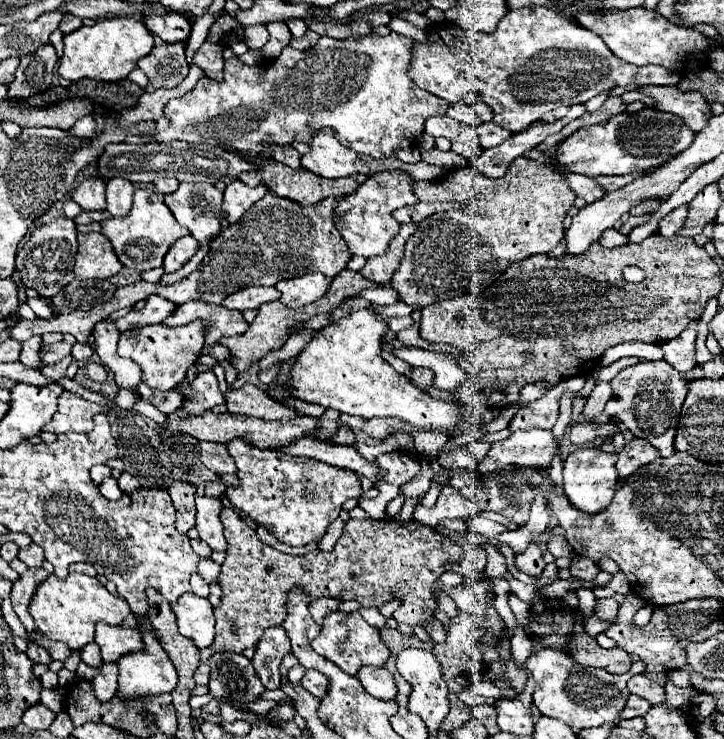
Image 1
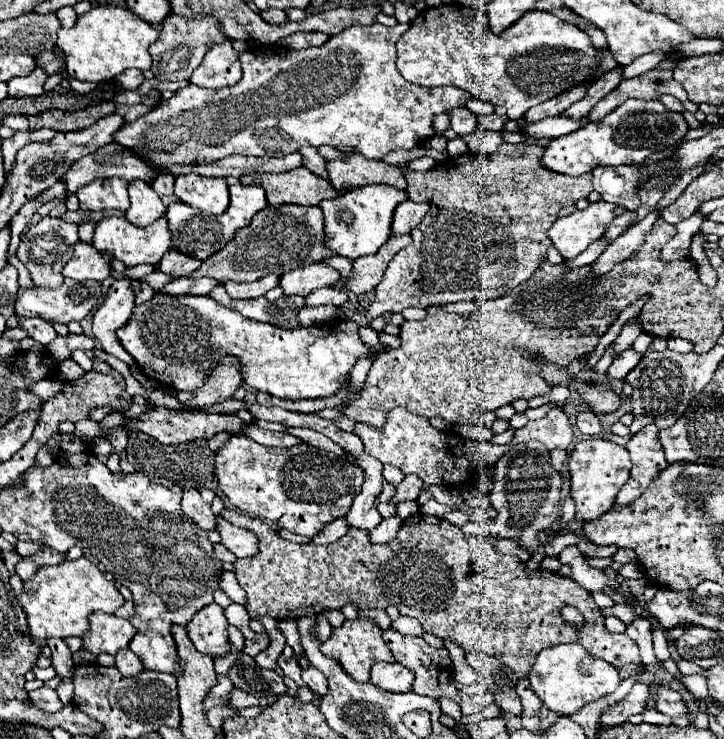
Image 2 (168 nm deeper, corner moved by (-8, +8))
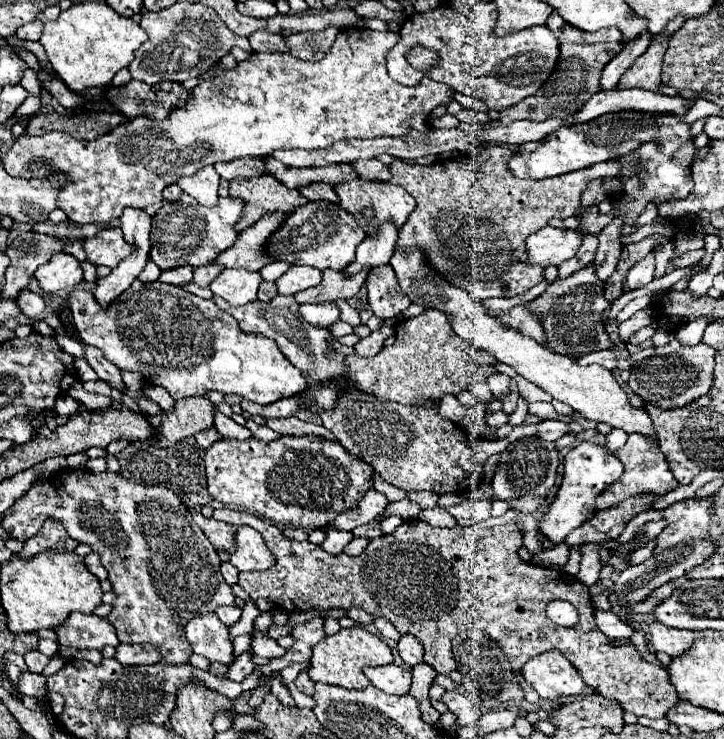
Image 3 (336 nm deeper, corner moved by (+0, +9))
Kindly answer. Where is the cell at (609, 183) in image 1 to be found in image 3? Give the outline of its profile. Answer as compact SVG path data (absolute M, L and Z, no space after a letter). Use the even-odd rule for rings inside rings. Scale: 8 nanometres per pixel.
M621 217L613 219L601 233L599 233L599 249L597 249L597 257L595 257L595 265L597 265L597 277L601 281L607 281L619 263L619 255L621 255Z

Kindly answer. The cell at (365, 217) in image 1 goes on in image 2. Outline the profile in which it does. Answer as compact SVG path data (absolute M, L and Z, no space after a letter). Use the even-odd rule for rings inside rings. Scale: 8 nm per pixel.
M361 186L361 190L351 190L333 200L323 200L319 208L323 210L323 246L333 254L345 258L359 258L375 254L389 238L389 226L393 220L393 210L407 200L407 192L393 190L393 186Z

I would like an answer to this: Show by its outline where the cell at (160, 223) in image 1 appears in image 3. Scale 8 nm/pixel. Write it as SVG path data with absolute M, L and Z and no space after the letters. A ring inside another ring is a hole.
M109 227L99 231L95 237L83 241L83 249L87 253L89 263L93 265L107 265L115 267L121 259L133 253L133 245L129 245L119 227Z

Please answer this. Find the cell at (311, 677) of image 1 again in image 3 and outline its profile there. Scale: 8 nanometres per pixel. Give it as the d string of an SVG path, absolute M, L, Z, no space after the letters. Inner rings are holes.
M301 671L301 673L297 675L295 685L297 685L299 691L303 691L303 693L307 693L307 695L313 695L313 693L315 693L315 683L313 683L311 677L307 675L307 671Z

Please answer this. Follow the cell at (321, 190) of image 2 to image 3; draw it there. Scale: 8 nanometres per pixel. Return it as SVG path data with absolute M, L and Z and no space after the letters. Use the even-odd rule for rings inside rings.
M269 173L251 179L233 179L229 183L229 195L245 201L245 211L241 221L237 223L237 231L247 229L265 213L273 211L291 213L295 207L305 205L309 201L297 189L281 185L281 181Z

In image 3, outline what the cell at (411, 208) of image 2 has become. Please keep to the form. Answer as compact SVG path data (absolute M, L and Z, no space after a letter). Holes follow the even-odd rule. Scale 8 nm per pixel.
M385 221L385 225L381 225L381 229L377 229L377 237L367 237L365 241L361 241L361 245L357 245L357 257L353 263L349 263L345 267L347 273L357 273L367 265L379 267L379 265L387 265L393 245L397 241L397 225L389 225L389 221Z

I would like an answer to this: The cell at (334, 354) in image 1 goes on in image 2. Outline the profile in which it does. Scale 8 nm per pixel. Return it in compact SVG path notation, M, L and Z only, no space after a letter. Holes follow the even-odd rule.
M183 294L177 296L177 316L169 310L149 310L149 302L133 308L133 322L127 322L117 330L121 346L133 356L137 366L153 382L165 384L175 390L195 392L213 372L217 362L227 354L235 356L241 366L241 378L247 386L257 392L267 392L283 400L303 400L303 398L327 398L341 388L341 380L349 376L361 354L373 356L373 350L367 348L359 338L359 326L349 320L331 320L321 326L309 326L301 330L283 330L273 324L263 324L241 316L237 310L225 308L209 296Z

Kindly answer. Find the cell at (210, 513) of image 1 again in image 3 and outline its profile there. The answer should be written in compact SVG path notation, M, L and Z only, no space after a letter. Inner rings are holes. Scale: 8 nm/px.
M241 525L237 527L231 563L239 571L263 571L263 569L269 569L275 563L275 559L267 549L263 537L253 527Z

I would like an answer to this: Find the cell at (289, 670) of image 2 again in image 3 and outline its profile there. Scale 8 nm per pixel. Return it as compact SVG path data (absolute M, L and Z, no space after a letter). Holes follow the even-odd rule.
M251 631L253 633L253 643L251 643L251 651L259 657L265 657L265 659L275 659L275 657L281 657L285 655L285 649L277 645L275 639L269 639L265 633L259 633L259 631Z

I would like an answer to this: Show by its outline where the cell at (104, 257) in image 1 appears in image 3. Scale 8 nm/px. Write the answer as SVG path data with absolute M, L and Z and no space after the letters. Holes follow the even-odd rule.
M61 251L49 263L41 265L41 269L35 271L35 279L45 293L57 293L61 289L79 285L83 281L83 269L73 255Z

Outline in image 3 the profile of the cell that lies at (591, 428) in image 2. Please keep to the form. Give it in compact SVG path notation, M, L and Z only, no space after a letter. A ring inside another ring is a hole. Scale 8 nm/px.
M545 419L543 423L537 425L537 437L545 439L545 441L555 441L567 435L571 431L571 423L567 421L561 421L561 419Z

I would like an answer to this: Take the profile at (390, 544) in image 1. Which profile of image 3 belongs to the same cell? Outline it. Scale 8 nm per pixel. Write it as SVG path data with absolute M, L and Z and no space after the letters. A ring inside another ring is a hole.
M217 507L213 517L231 525L249 525L257 529L275 557L275 565L269 567L267 571L239 573L239 585L249 593L253 601L267 599L273 607L279 607L287 613L359 607L371 613L373 617L387 617L399 633L413 633L413 635L415 635L415 611L437 611L437 603L449 603L453 611L451 619L455 617L457 625L461 625L461 631L453 639L453 645L455 645L453 659L457 661L457 669L463 675L469 675L469 673L479 675L477 693L485 701L495 699L499 703L521 703L525 697L513 673L519 673L523 663L529 661L531 657L555 647L569 657L569 661L579 669L579 673L583 675L589 687L593 687L607 699L619 701L625 711L635 713L637 717L639 715L665 717L667 711L677 703L677 695L673 693L673 685L665 669L641 659L637 645L633 641L611 643L611 639L605 637L605 633L597 629L593 621L593 601L591 601L587 585L583 585L573 575L567 575L555 569L543 569L539 565L525 563L517 557L517 549L523 543L523 535L517 531L515 525L499 525L499 527L489 527L489 529L457 525L453 529L441 529L441 527L431 527L429 523L421 519L407 519L393 533L383 535L383 553L361 553L357 557L351 557L347 553L329 555L325 549L309 541L303 541L303 543L291 541L269 521L263 521L245 511ZM553 599L567 599L571 605L575 605L581 615L579 625L567 629L567 627L559 627L551 623L545 615L545 607Z

